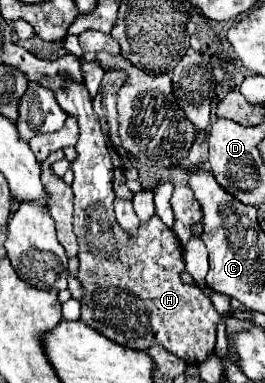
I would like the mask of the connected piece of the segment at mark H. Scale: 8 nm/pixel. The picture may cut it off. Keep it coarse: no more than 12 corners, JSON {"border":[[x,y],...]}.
{"border":[[86,87],[54,97],[80,125],[72,189],[80,321],[188,365],[222,315],[182,283],[158,215],[132,243],[112,161]]}

